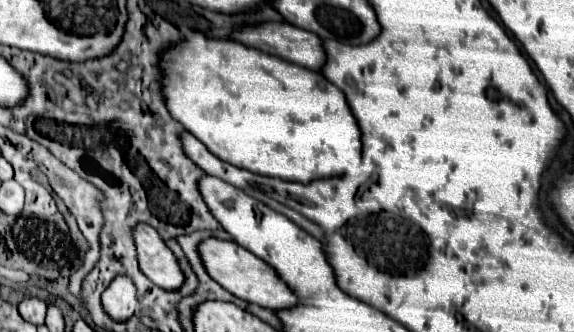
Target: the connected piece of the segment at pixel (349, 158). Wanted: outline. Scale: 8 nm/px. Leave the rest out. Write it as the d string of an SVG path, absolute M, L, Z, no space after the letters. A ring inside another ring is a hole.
M206 36L178 44L164 58L166 78L162 80L162 92L166 92L164 98L170 114L218 158L256 174L300 184L342 176L362 160L360 126L344 92L328 82L324 74L256 48L246 48L234 40L208 40Z

